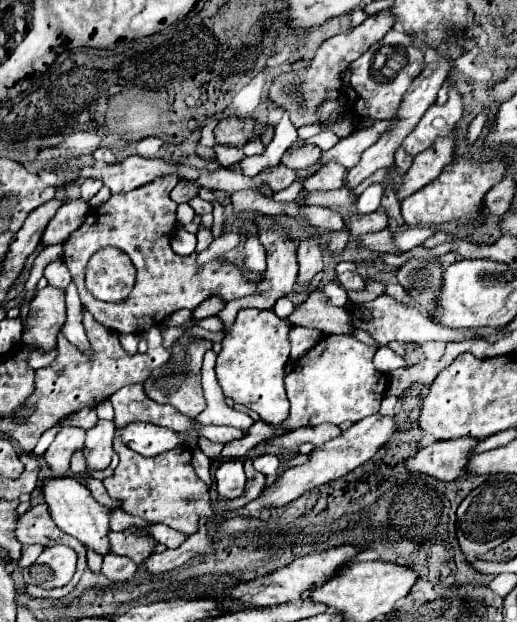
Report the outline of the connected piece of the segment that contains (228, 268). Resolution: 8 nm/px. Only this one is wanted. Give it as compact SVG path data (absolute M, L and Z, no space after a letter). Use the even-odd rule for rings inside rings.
M167 174L127 194L113 194L105 204L101 204L99 208L93 208L91 214L81 224L81 228L77 228L63 244L63 260L73 280L77 282L81 302L87 306L87 310L91 310L91 314L95 314L97 322L103 322L103 326L109 326L111 330L117 328L119 332L143 334L149 328L159 326L163 318L167 318L175 310L181 310L181 308L195 310L203 302L203 298L211 294L219 294L227 302L241 296L261 294L259 286L263 280L247 278L239 266L235 266L225 258L223 260L215 258L207 262L203 268L195 270L195 256L177 256L171 250L169 240L165 238L171 236L177 224L177 218L175 218L177 202L171 200L169 196L175 182L177 182L176 176L171 174L169 178ZM161 216L163 216L163 224L155 224L161 220ZM101 246L115 246L123 250L137 268L135 288L125 302L111 304L111 302L97 300L85 286L85 266L89 258L97 250L101 250Z

